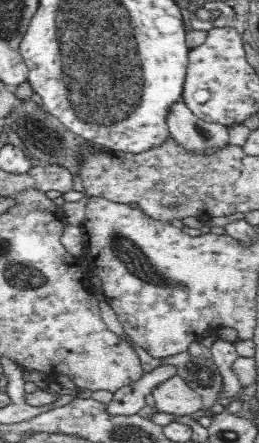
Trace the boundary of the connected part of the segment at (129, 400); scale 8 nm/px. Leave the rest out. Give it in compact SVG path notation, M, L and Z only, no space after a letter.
M163 364L150 372L145 372L139 381L134 381L113 392L113 399L106 405L111 415L135 415L145 407L145 398L151 396L154 387L177 375L177 368Z

